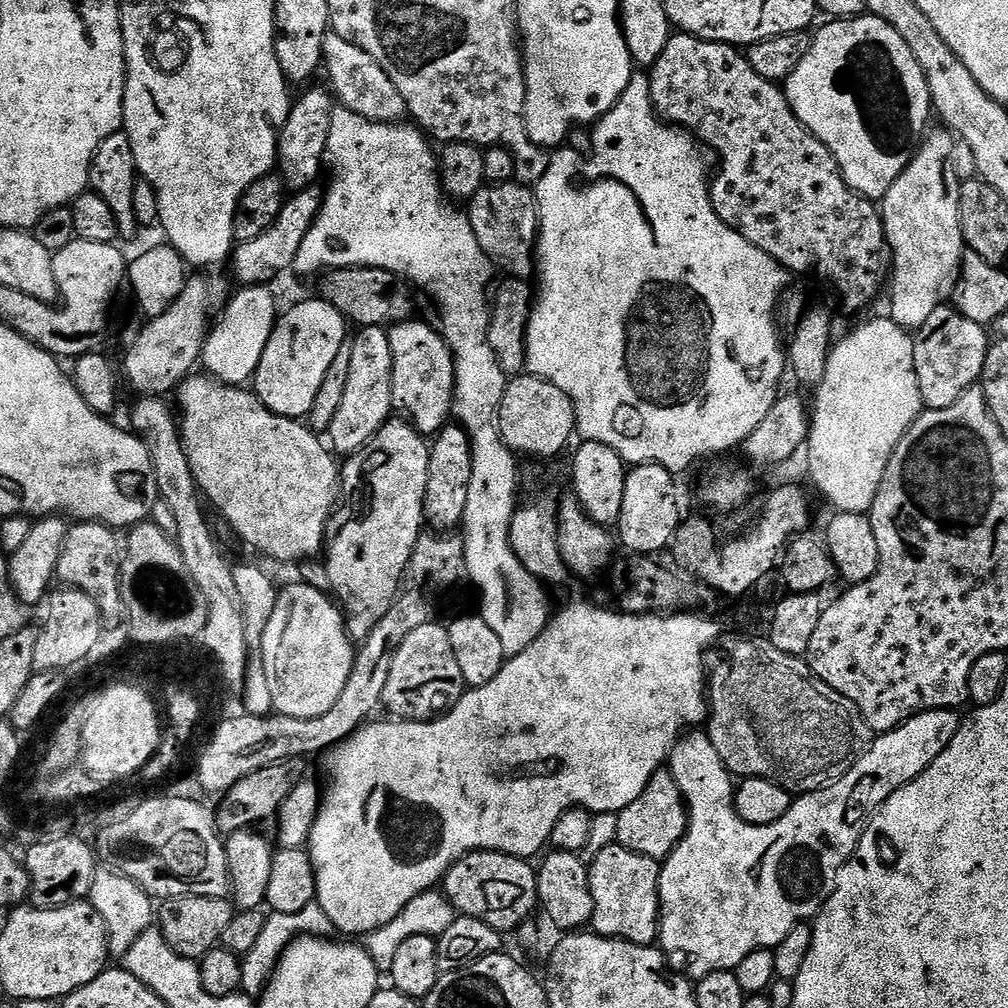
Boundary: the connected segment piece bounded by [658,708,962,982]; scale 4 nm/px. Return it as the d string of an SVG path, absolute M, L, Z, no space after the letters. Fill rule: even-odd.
M935 708L929 712L918 714L914 718L910 718L905 724L898 725L894 730L879 733L869 743L868 747L865 748L863 754L856 760L856 765L847 774L842 778L838 778L833 784L826 786L822 790L814 790L813 792L797 795L792 801L790 810L786 810L786 814L782 814L782 818L778 818L778 822L767 824L766 826L748 824L736 812L734 796L730 788L728 792L728 780L730 781L728 767L722 762L718 750L714 750L714 742L710 742L707 731L685 731L680 739L677 740L676 744L673 745L666 761L674 782L678 786L680 795L684 798L688 814L688 827L685 828L684 836L678 842L678 846L660 866L660 930L658 933L658 944L664 954L669 951L681 952L686 961L686 966L682 971L683 975L698 982L712 972L731 972L735 970L742 962L742 958L746 958L746 954L750 954L754 950L758 950L759 948L776 949L779 947L784 940L789 939L795 933L792 931L803 920L811 921L825 902L828 901L830 894L834 890L836 879L842 870L842 866L852 857L853 852L856 851L856 848L860 844L860 833L865 831L866 821L869 817L875 813L876 809L883 806L886 798L890 798L890 794L894 794L902 786L906 786L914 778L918 778L918 774L925 772L934 762L934 758L938 758L938 754L942 754L942 750L946 750L946 746L950 746L954 734L958 734L961 719L962 716L959 711L951 708Z

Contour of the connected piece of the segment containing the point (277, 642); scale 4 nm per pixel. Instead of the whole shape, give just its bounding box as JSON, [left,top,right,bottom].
[258,584,357,718]

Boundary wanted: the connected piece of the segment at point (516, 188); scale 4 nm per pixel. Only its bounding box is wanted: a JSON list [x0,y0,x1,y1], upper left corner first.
[466,182,540,278]

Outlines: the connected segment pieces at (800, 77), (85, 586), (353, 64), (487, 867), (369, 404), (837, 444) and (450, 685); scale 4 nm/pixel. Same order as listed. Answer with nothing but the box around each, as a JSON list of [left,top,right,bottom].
[[783,14,934,202],[56,520,125,621],[322,31,408,124],[442,852,538,933],[326,328,392,458],[806,318,924,514],[382,623,466,720]]

